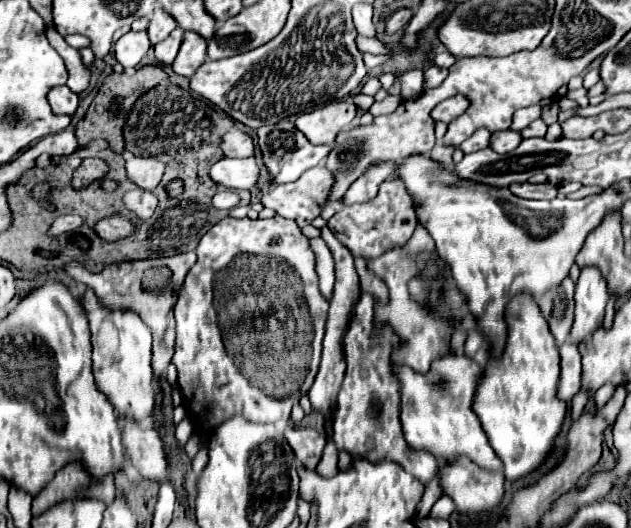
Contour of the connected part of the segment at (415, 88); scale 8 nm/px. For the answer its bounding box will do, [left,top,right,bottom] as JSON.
[401,69,423,99]

